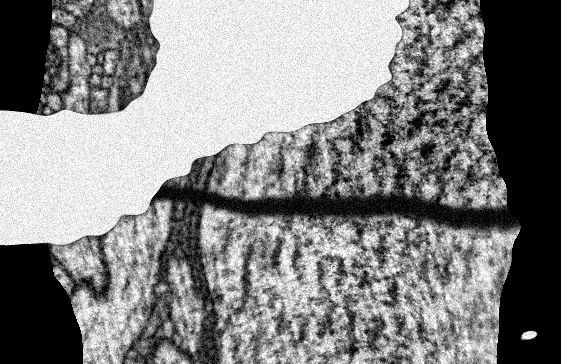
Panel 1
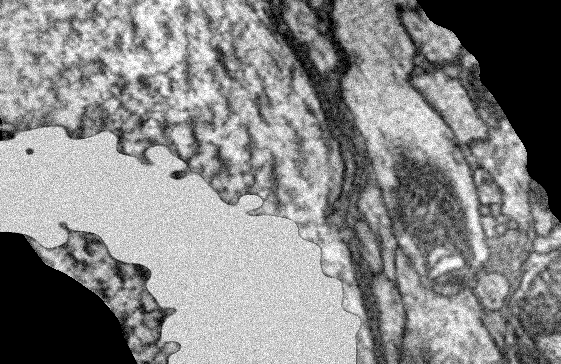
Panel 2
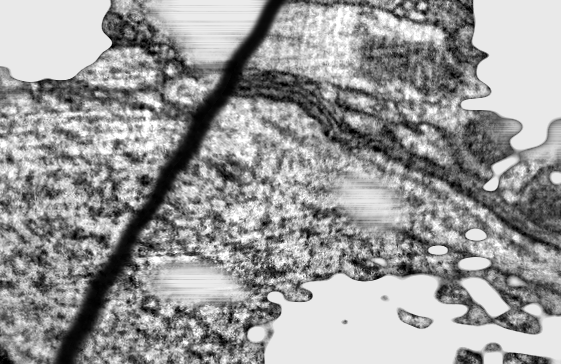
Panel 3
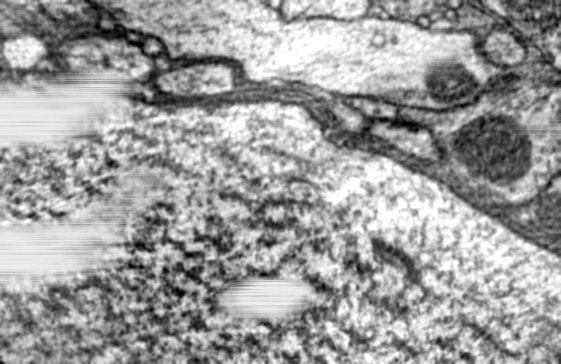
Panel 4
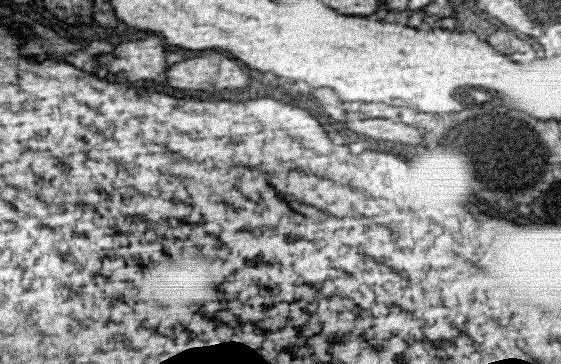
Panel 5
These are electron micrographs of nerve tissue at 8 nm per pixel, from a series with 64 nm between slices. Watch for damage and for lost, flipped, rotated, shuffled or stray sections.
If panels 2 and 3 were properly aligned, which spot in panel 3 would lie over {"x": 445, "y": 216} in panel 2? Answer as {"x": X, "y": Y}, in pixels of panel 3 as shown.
{"x": 387, "y": 48}

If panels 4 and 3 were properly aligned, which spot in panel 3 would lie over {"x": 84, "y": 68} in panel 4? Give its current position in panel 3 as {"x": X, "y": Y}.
{"x": 104, "y": 78}

